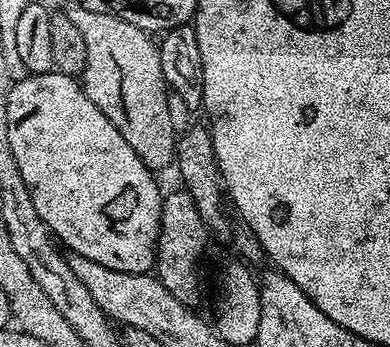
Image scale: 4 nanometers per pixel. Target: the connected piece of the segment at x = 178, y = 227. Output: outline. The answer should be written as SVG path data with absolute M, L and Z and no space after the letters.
M185 191L172 193L160 202L160 234L156 240L155 276L183 305L195 306L200 297L200 260L204 257L204 248L210 240L204 229L202 218L194 205L194 199Z

